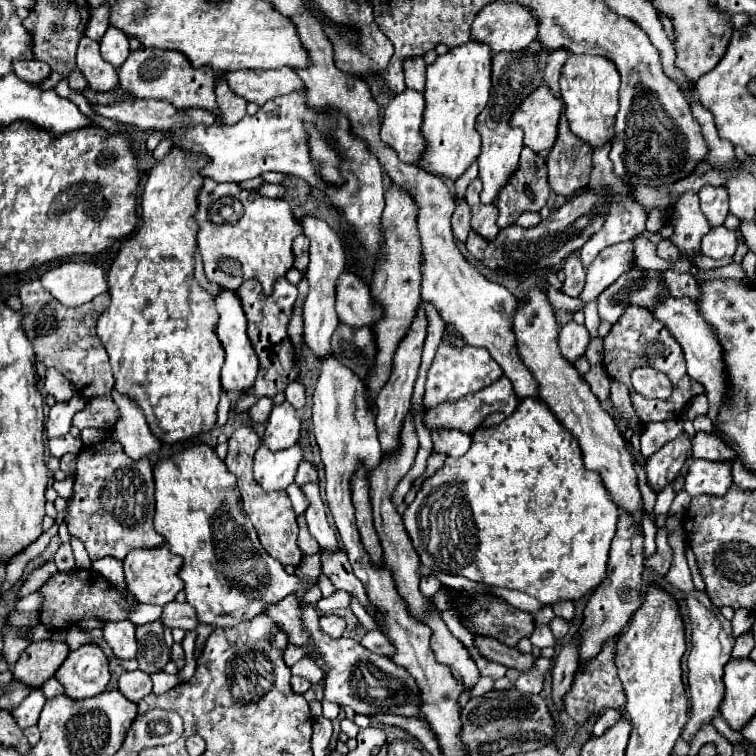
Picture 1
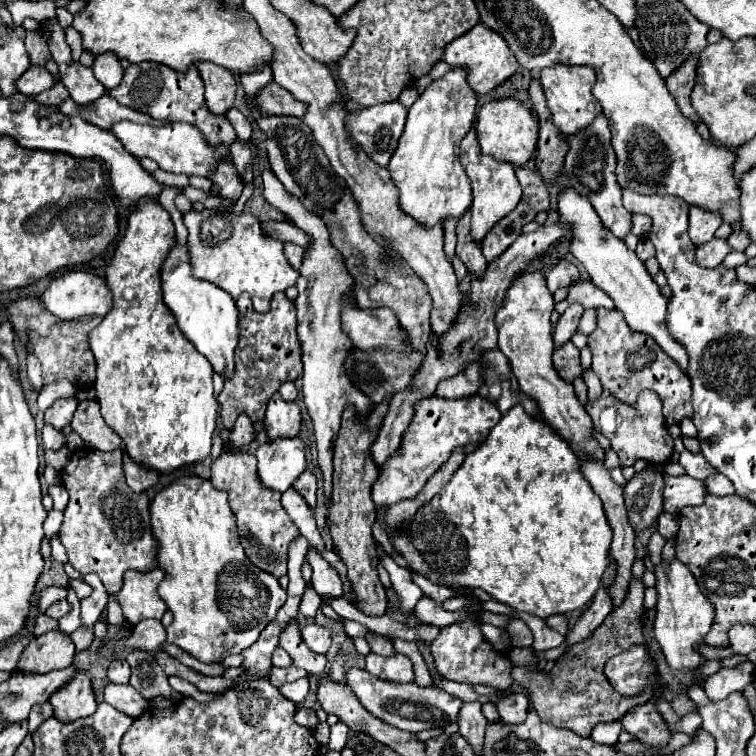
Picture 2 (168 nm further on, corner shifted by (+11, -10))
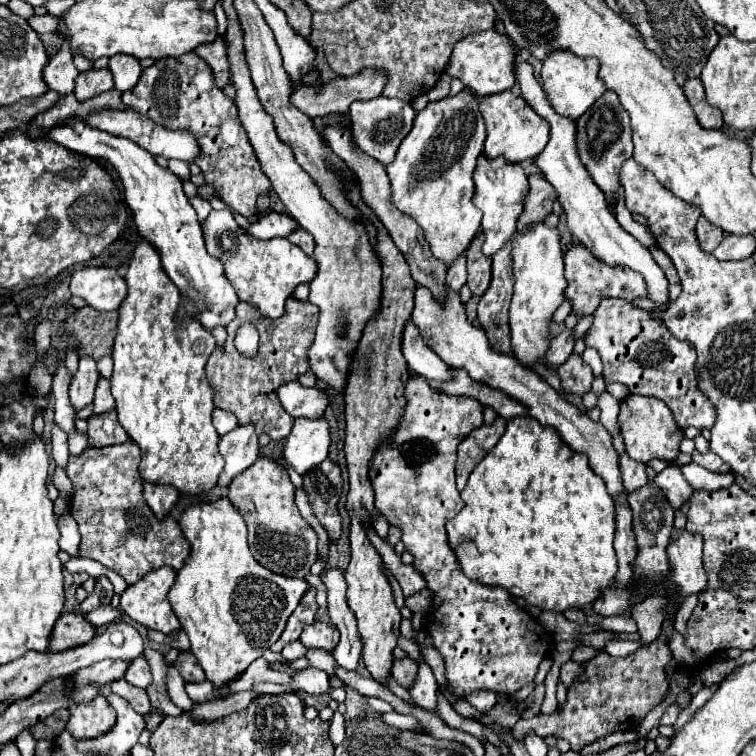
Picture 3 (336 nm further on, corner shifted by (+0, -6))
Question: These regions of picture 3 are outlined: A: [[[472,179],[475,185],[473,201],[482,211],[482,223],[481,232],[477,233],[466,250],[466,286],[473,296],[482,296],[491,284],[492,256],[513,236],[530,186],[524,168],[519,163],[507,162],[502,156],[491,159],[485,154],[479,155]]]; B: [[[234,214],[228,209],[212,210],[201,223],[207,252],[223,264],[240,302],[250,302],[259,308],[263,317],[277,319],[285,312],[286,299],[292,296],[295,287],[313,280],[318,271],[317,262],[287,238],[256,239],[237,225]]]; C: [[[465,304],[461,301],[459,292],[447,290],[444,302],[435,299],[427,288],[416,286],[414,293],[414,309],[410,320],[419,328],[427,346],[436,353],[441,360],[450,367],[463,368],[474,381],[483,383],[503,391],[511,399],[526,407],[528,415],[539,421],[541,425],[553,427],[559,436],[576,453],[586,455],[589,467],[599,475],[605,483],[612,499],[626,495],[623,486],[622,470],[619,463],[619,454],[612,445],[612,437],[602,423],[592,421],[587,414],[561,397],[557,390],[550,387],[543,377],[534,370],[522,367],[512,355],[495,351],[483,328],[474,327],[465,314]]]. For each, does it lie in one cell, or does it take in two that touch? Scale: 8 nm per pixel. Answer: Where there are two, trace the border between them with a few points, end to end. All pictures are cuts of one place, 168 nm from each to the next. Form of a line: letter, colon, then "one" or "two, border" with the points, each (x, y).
A: two, border (481, 230), (484, 235), (481, 251), (491, 258)
B: one
C: one

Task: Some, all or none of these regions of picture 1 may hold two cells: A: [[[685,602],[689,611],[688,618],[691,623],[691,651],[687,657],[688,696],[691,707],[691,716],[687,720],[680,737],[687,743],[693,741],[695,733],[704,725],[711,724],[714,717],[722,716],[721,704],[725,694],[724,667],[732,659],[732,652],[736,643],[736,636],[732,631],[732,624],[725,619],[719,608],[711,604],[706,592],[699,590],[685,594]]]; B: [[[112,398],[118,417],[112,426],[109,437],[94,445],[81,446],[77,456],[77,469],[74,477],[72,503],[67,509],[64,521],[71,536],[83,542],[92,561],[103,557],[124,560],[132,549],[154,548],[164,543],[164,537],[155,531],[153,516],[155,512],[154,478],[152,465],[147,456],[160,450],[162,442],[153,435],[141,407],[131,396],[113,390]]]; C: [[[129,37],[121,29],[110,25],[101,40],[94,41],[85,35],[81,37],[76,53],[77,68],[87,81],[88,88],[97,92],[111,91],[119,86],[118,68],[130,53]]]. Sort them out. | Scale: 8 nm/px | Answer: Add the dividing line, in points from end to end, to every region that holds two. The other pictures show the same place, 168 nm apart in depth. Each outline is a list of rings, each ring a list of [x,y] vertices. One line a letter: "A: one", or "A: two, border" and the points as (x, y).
A: one
B: two, border (109, 437), (115, 440), (122, 450), (133, 459), (146, 456)
C: two, border (99, 42), (100, 54), (117, 68)

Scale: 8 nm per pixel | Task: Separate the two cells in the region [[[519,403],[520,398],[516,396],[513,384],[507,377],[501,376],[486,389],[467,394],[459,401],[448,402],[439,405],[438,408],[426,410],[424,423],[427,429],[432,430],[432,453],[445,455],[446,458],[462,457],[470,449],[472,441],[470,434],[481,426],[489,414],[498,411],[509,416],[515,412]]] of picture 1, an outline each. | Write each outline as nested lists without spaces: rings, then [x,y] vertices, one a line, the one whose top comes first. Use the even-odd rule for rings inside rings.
[[[501,376],[489,385],[486,389],[476,391],[476,393],[467,394],[466,397],[459,399],[459,401],[448,402],[439,405],[438,408],[429,409],[425,411],[424,423],[427,429],[441,427],[442,429],[460,429],[464,433],[471,434],[473,430],[481,426],[483,420],[489,414],[504,413],[505,416],[511,415],[519,406],[520,398],[516,396],[513,384],[507,377]]]
[[[433,428],[431,432],[432,453],[445,455],[446,458],[462,457],[471,446],[471,435],[460,429]]]

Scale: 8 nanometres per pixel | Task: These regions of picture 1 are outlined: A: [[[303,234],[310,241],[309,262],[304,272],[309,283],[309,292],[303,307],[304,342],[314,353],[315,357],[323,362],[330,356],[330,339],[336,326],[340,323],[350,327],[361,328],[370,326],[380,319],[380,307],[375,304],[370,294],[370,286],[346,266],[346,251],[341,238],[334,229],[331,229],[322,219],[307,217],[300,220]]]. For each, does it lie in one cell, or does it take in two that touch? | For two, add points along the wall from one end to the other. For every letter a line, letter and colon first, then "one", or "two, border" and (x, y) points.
A: two, border (346, 269), (337, 277), (334, 286), (335, 296), (333, 305), (336, 317), (340, 321)

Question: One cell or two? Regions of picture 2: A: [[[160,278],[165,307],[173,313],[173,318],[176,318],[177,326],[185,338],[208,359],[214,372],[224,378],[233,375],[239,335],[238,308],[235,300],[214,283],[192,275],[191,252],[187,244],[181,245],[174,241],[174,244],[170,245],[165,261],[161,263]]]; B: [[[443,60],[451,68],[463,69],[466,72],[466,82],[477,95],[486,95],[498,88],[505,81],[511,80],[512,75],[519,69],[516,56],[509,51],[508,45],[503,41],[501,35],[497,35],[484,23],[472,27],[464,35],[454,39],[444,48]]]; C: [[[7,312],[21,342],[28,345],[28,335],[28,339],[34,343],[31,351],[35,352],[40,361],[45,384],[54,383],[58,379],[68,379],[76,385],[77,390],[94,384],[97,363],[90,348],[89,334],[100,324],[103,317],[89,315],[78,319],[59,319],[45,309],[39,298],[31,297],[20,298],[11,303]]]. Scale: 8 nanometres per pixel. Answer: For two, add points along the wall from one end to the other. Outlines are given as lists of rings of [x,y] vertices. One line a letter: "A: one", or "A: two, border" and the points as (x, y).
A: one
B: one
C: one

